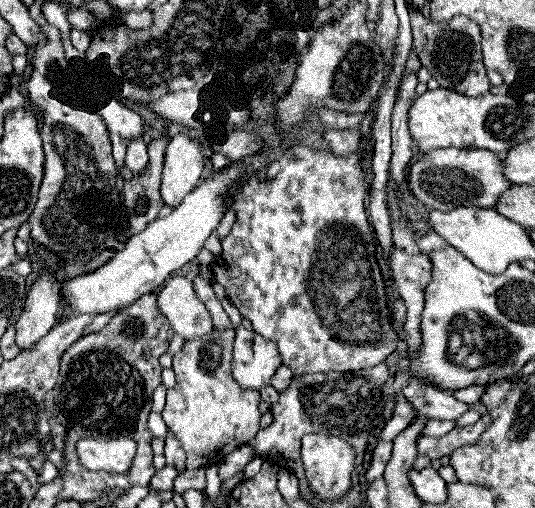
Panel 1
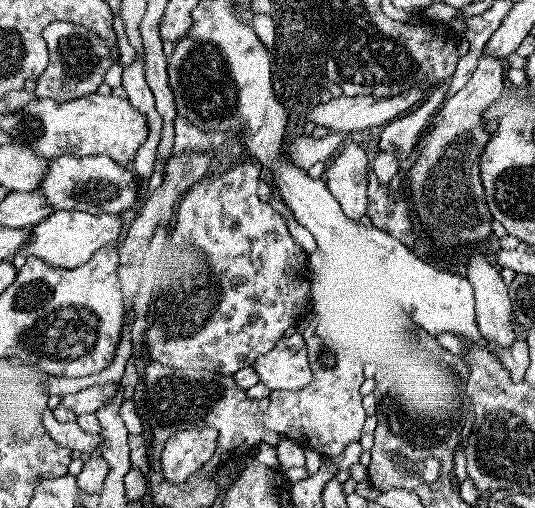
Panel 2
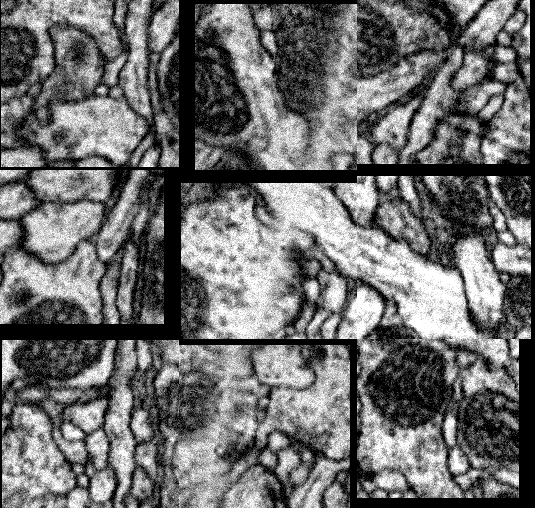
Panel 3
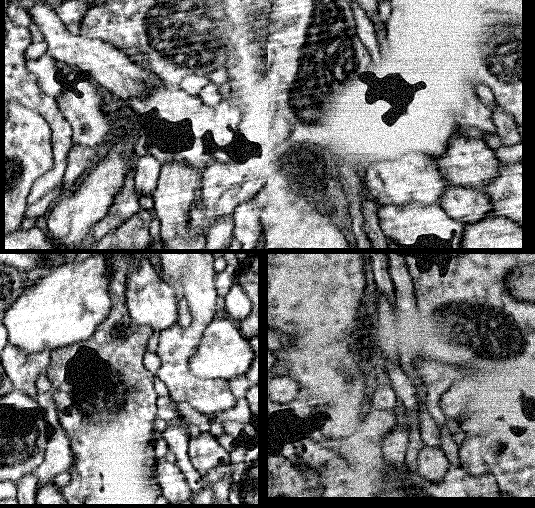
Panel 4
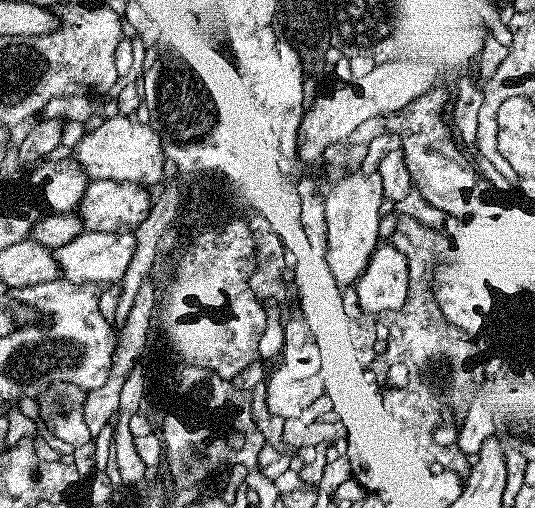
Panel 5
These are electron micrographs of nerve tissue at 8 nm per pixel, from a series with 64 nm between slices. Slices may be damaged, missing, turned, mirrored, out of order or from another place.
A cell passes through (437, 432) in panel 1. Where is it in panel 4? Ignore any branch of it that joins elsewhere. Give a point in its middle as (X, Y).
(428, 431)

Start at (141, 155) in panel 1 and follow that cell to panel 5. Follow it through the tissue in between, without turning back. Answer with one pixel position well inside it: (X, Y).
(397, 180)

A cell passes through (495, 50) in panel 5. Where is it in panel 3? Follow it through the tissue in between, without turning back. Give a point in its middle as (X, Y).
(504, 72)

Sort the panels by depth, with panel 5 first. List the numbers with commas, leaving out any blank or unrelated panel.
5, 4, 3, 2, 1

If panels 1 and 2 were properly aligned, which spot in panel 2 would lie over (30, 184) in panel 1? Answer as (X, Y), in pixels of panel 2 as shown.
(498, 184)

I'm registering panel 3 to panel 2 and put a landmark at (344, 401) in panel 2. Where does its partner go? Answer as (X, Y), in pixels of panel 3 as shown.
(336, 402)

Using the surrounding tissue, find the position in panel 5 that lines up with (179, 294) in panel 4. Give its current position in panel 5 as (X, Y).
(347, 283)

